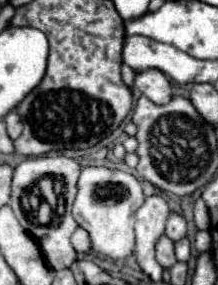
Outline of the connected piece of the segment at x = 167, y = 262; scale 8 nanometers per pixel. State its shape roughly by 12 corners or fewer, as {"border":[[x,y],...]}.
{"border":[[162,236],[156,244],[156,260],[162,268],[176,264],[174,242]]}

